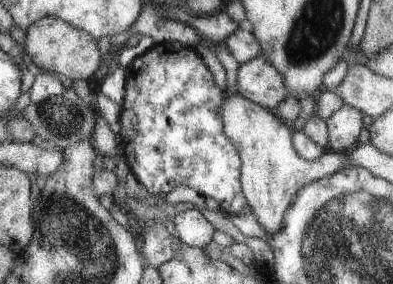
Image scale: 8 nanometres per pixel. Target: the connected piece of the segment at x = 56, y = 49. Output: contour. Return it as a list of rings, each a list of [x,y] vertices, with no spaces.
[[[43,17],[29,25],[25,33],[26,41],[23,43],[23,49],[29,56],[27,63],[34,62],[46,72],[66,75],[74,81],[89,80],[100,67],[103,56],[98,47],[98,40],[57,17]]]

